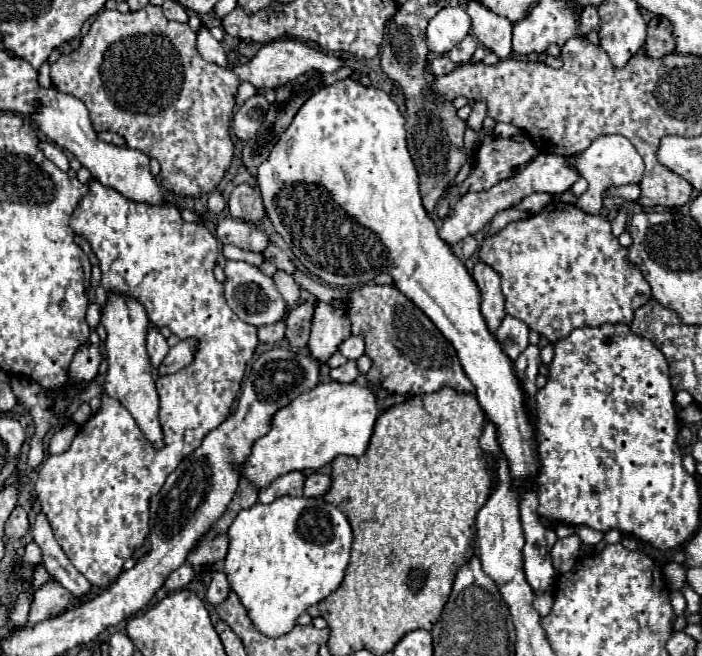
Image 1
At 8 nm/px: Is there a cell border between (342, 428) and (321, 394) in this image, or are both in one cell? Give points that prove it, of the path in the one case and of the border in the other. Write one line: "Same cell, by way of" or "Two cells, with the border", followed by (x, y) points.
Same cell, by way of (332, 410)

